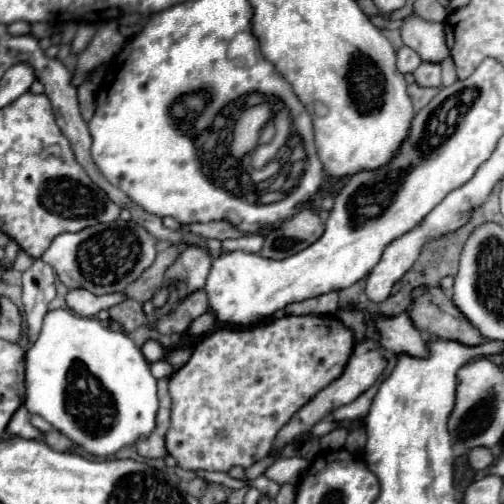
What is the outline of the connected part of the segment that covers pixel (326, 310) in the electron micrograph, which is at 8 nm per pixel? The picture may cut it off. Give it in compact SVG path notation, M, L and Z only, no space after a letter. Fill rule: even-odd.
M329 292L303 302L287 304L285 314L335 314L337 308L339 308L339 292Z

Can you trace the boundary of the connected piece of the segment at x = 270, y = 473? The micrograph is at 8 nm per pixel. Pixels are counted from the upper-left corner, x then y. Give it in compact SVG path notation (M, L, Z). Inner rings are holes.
M279 457L272 466L265 471L265 476L279 485L295 484L301 474L308 469L308 463L301 457Z

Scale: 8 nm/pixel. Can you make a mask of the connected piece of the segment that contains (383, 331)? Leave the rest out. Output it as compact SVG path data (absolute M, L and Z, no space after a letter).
M399 314L397 318L377 318L375 326L379 330L381 346L391 350L395 356L407 354L415 358L429 356L429 340L435 336L425 336L417 330L407 314Z

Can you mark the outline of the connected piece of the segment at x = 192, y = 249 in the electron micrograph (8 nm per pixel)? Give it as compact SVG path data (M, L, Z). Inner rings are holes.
M189 246L179 260L167 270L167 280L171 278L185 278L187 282L181 286L181 294L201 290L205 286L205 278L211 268L211 256L203 246Z

